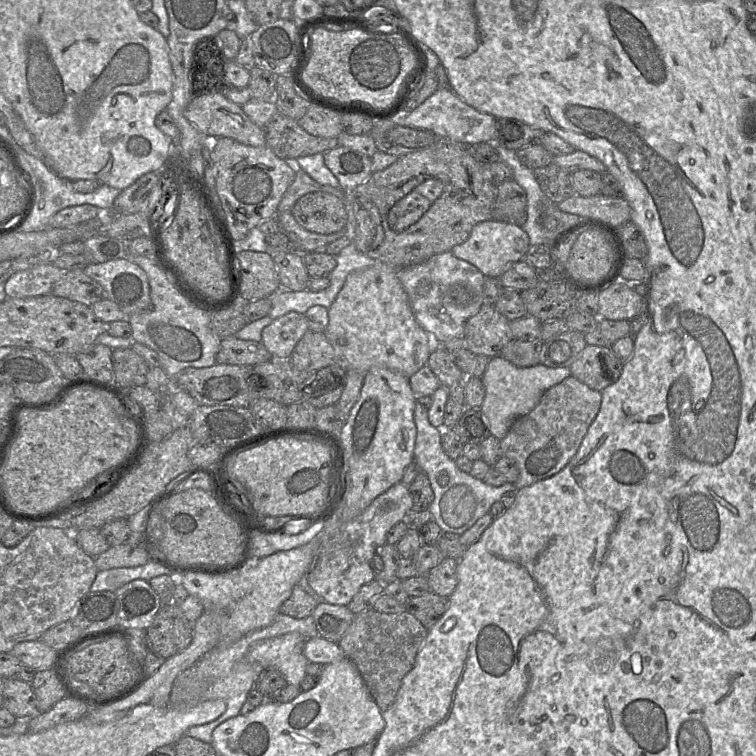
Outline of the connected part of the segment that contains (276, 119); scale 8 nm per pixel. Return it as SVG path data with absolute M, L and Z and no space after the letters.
M275 113L262 127L265 144L281 159L297 159L317 153L325 153L338 146L337 138L313 136L297 122Z

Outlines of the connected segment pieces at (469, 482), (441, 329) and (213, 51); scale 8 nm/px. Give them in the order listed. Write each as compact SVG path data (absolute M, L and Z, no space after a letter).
M416 400L414 419L417 428L414 462L420 467L430 481L434 492L434 499L429 505L433 520L443 532L453 532L462 535L475 522L489 513L492 504L499 501L504 493L517 491L513 483L505 483L495 487L486 484L483 480L474 478L471 474L460 470L455 460L451 459L443 450L443 430L434 427L428 418L428 410Z
M451 251L436 254L415 265L397 268L396 276L408 296L418 323L435 343L444 344L452 339L464 338L468 319L484 305L486 276L469 262L454 256Z
M214 38L199 42L194 48L191 81L195 94L223 92L227 84L224 66L229 61Z

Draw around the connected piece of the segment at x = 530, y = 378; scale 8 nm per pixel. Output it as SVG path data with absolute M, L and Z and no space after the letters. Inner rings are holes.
M502 356L491 358L481 377L486 390L481 411L489 421L491 434L502 440L517 419L527 415L538 405L546 390L569 376L571 376L571 372L568 367L552 368L538 364L520 368Z

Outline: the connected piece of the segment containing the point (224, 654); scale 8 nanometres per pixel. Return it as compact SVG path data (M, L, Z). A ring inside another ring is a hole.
M279 613L271 625L246 634L229 647L216 646L205 653L190 668L180 673L172 685L167 709L187 710L210 699L223 699L226 702L226 710L219 718L207 724L191 727L185 735L212 745L214 729L227 719L241 714L241 708L247 700L249 690L255 686L257 679L264 670L260 664L249 658L248 652L251 647L265 639L290 632L299 632L306 639L318 636L312 616L295 618Z

